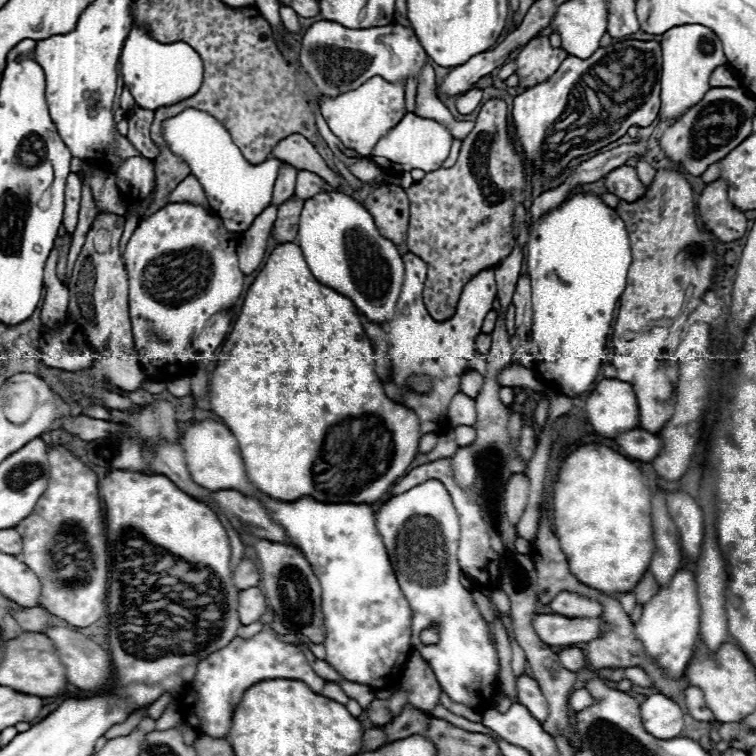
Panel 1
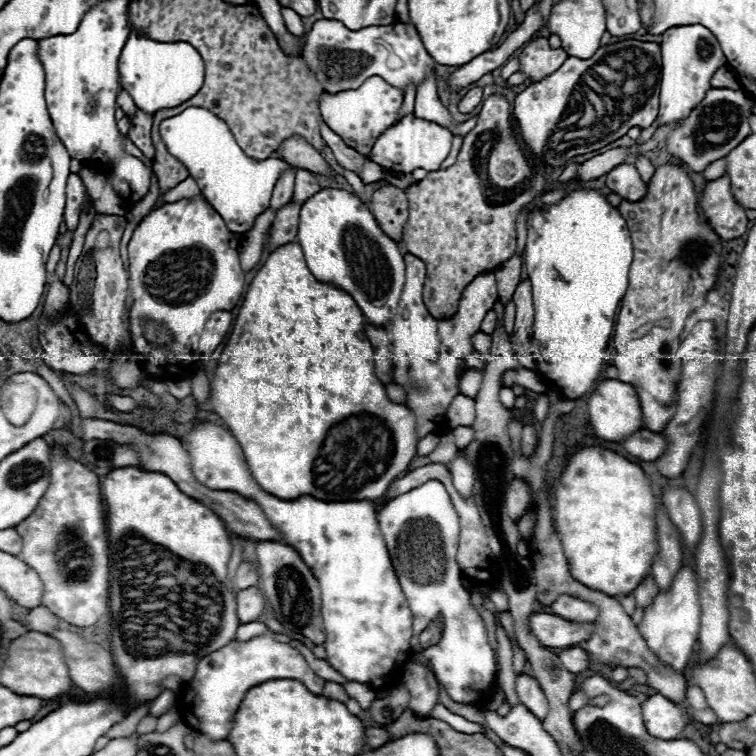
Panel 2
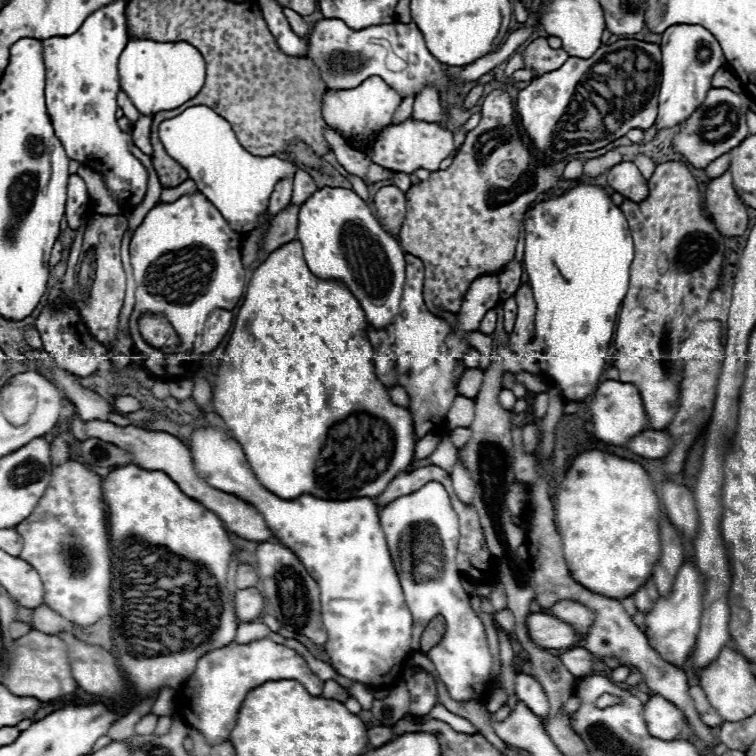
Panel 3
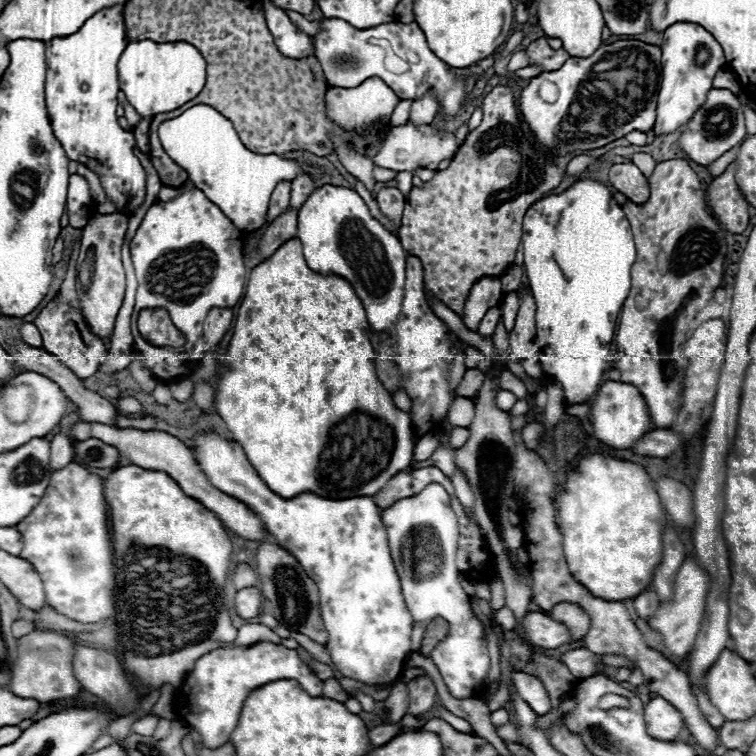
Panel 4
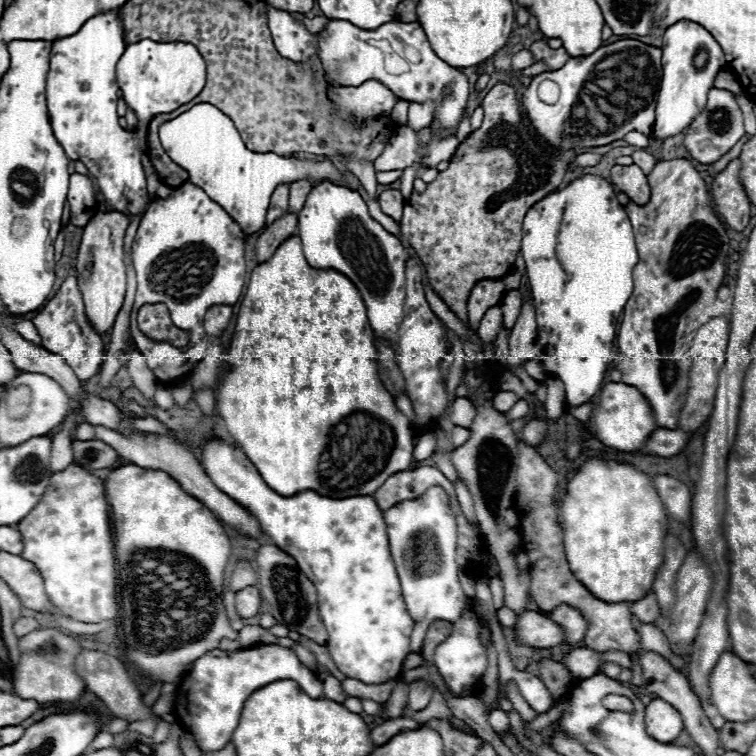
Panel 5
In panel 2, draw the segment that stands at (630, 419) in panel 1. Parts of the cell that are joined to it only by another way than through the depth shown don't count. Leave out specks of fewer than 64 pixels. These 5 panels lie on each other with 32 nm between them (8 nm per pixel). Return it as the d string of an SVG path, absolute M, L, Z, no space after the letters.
M620 380L600 382L598 388L594 390L594 394L587 398L587 407L593 431L596 432L598 438L602 438L606 442L618 442L620 444L620 442L624 442L626 436L644 428L640 398L638 398L636 388L632 384L626 384Z

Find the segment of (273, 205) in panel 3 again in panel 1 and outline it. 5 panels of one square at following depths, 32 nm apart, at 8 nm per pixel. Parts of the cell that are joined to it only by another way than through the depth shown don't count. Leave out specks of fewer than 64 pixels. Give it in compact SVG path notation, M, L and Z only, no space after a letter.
M284 164L284 168L280 168L280 174L278 174L278 180L276 180L276 186L274 186L274 196L272 196L274 206L280 206L280 204L284 204L286 200L292 198L296 174L298 174L298 170L290 164Z

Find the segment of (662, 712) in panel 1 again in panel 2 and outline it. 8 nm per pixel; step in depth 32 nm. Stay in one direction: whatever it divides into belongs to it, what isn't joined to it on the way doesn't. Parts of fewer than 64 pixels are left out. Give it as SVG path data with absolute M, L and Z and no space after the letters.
M654 694L644 704L644 724L648 732L660 740L674 740L682 728L686 726L684 712L674 702L668 702L668 698Z

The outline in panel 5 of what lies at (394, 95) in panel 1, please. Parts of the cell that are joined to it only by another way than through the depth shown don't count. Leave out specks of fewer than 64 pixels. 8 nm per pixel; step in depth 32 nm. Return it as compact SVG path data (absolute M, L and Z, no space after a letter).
M368 80L362 86L344 86L330 94L330 100L338 104L344 118L362 122L364 118L376 118L376 114L390 114L398 98L384 84Z

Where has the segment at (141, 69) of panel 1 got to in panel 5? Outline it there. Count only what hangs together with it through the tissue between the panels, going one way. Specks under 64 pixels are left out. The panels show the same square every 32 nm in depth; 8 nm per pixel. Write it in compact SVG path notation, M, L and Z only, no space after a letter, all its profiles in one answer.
M140 40L138 44L128 44L122 58L116 64L116 80L124 94L126 104L134 110L140 124L148 124L156 114L168 114L180 108L182 104L190 102L200 94L206 82L206 62L200 52L186 42L170 42L170 44L156 44L154 40Z

